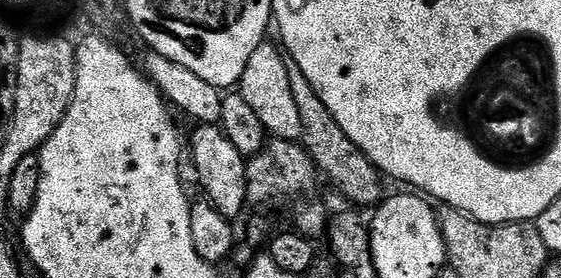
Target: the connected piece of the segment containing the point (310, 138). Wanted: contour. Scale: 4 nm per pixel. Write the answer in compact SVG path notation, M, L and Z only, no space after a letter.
M291 61L287 62L287 78L291 80L291 93L295 96L295 105L299 109L299 122L303 125L299 143L309 154L317 171L324 178L326 175L330 185L343 198L350 199L354 203L350 203L354 208L376 208L383 198L381 172L357 148L355 141L351 141L351 137L347 137L347 133L343 133L343 129L339 129L339 121L335 121L335 117L331 117L331 113L327 110L327 105L323 105L323 101L319 101L319 93L315 93L315 89L311 89L311 81L307 81L307 77L303 77L303 69L299 69L299 65L295 65Z

